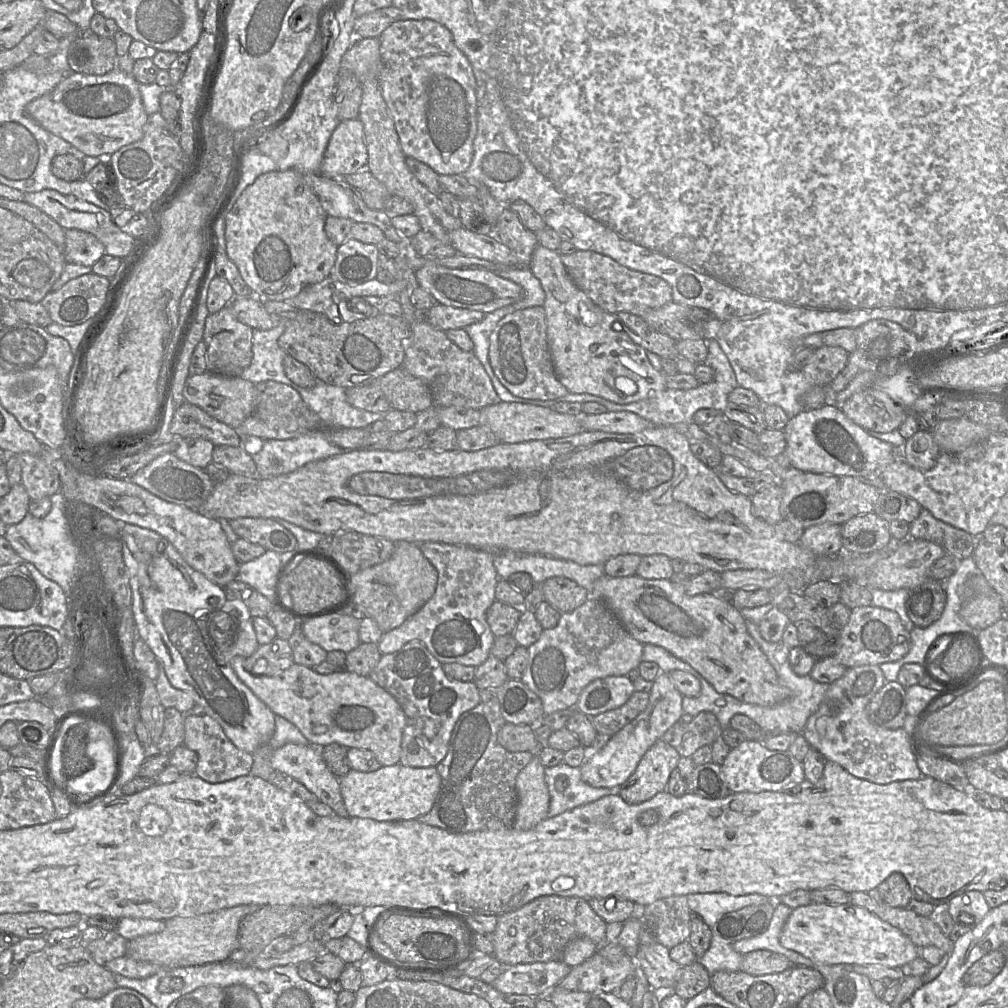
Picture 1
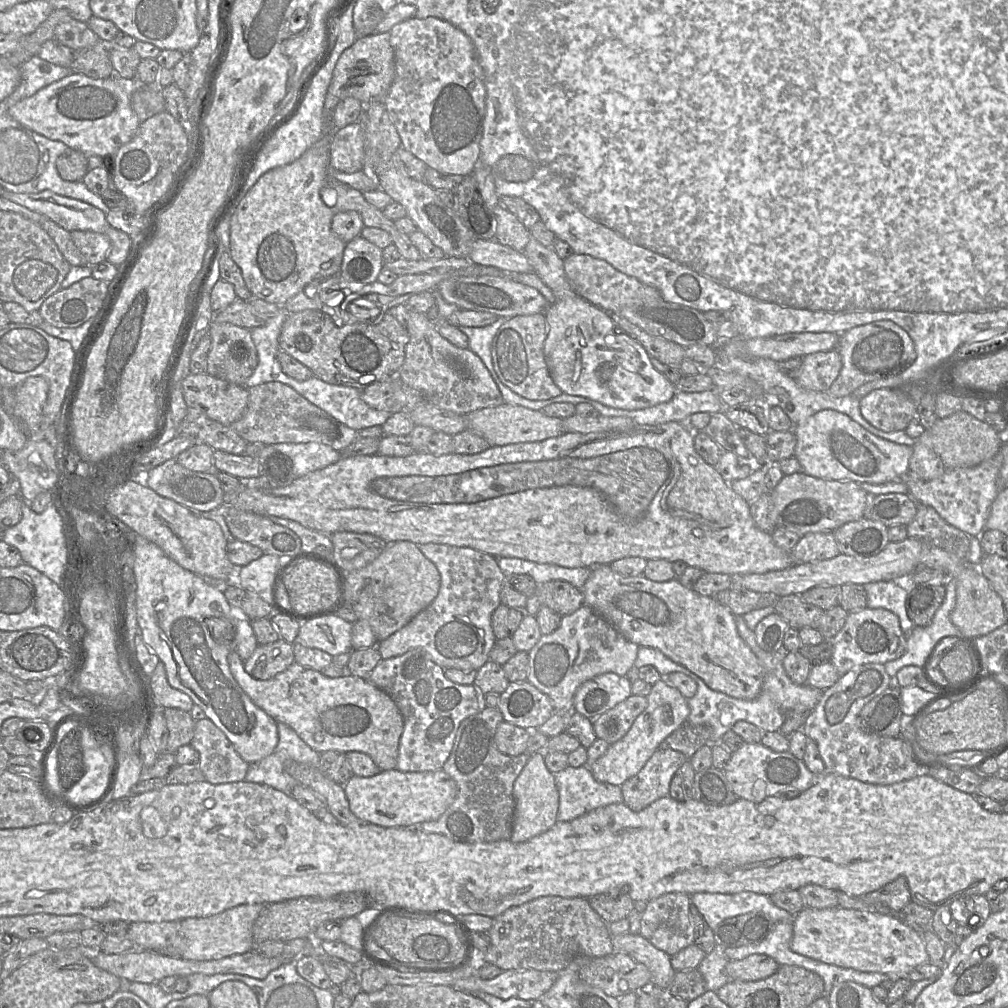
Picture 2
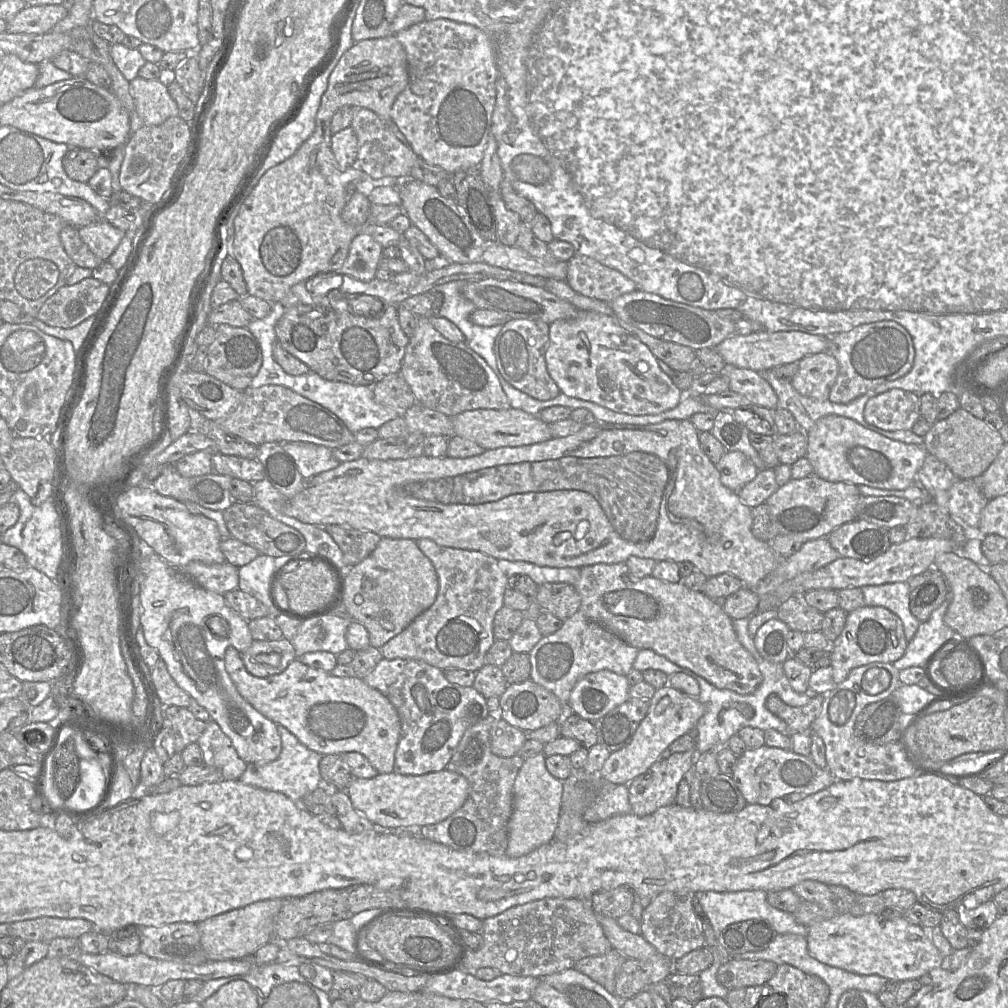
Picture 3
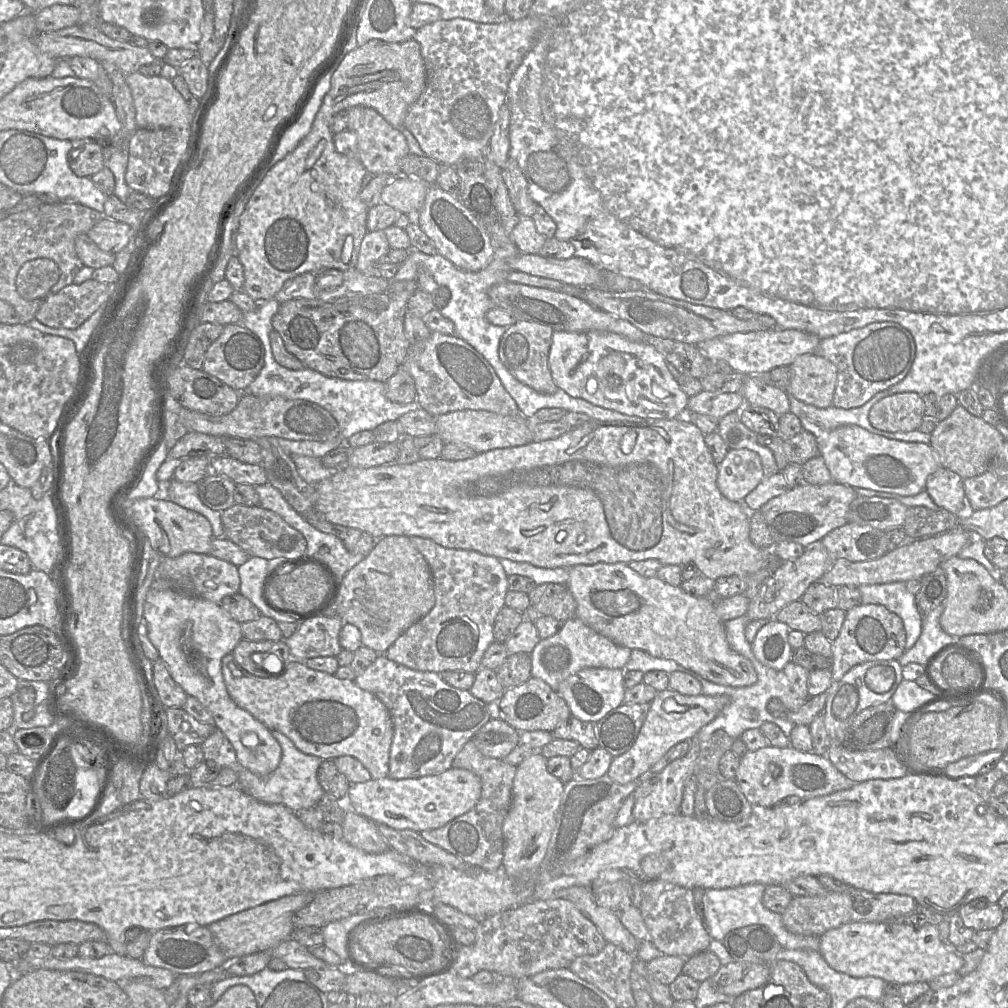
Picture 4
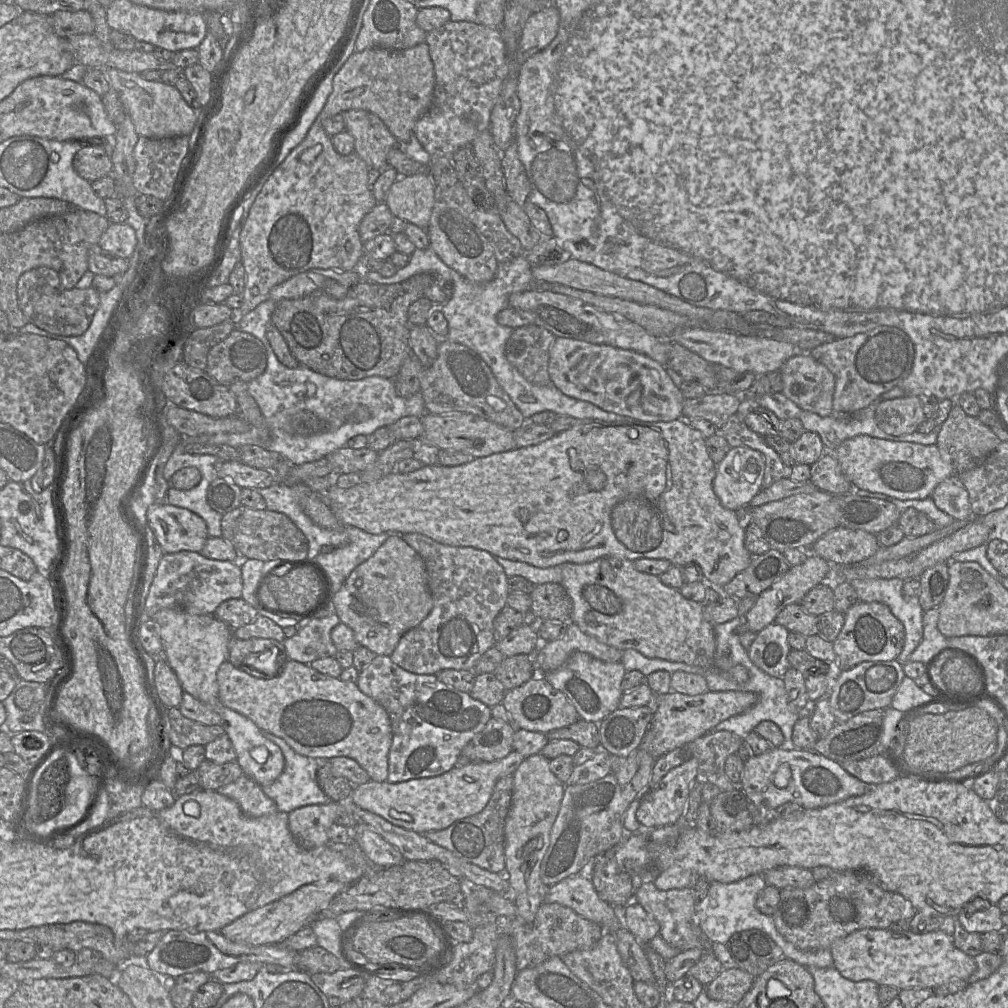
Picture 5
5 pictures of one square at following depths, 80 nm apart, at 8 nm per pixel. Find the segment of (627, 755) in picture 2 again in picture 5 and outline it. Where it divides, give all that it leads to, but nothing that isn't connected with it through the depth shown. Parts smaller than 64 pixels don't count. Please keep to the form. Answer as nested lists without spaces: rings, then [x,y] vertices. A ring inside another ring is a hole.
[[[671,690],[663,695],[655,695],[652,719],[641,743],[624,759],[624,763],[614,771],[614,776],[620,785],[625,786],[631,781],[639,768],[638,753],[640,751],[647,751],[653,757],[658,758],[679,746],[691,743],[704,736],[720,722],[743,713],[758,701],[758,694],[740,691],[708,691],[698,695],[687,695]]]

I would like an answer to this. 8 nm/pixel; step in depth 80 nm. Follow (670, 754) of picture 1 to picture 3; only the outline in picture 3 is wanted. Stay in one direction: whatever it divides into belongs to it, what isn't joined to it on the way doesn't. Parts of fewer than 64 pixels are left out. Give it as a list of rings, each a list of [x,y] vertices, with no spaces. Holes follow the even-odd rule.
[[[696,746],[685,752],[673,753],[668,758],[658,759],[644,773],[634,778],[628,784],[632,812],[638,816],[645,816],[660,807],[675,803],[678,784],[693,767],[698,754]]]

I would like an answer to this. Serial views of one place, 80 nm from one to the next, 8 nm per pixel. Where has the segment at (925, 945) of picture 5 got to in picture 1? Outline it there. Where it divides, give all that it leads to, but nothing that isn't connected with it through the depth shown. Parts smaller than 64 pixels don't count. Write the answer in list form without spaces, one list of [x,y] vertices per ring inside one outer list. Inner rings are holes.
[[[809,903],[792,909],[779,940],[784,948],[824,965],[881,965],[899,969],[919,957],[919,948],[898,928],[881,920],[867,909],[850,903],[837,906]]]

